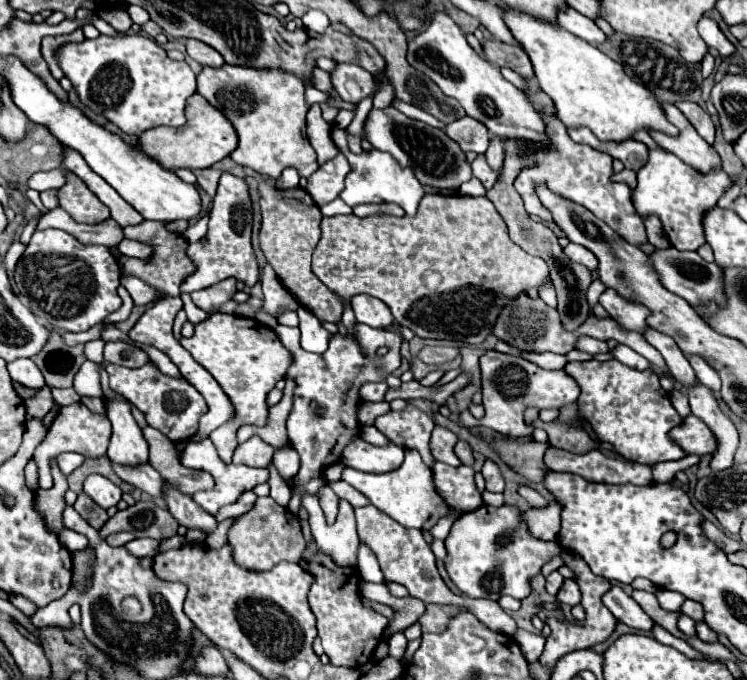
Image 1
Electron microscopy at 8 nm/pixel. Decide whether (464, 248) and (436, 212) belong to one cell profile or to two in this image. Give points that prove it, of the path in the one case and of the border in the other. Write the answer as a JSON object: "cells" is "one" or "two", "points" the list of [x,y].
{"cells":"one","points":[[449,231]]}

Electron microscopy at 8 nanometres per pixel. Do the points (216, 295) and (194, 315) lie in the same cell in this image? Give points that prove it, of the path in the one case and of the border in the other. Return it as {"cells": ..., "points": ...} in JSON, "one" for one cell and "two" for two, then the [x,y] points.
{"cells":"two","points":[[190,294],[190,297],[192,297],[192,301],[194,301],[194,305],[196,305],[196,307],[203,309],[205,312],[212,312]]}

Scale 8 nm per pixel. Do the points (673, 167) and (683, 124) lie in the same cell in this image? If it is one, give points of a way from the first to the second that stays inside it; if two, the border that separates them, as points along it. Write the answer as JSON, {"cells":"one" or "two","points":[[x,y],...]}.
{"cells":"two","points":[[662,149],[673,153],[676,157],[682,159],[684,163],[699,169],[702,173],[711,171],[713,168],[721,168]]}

